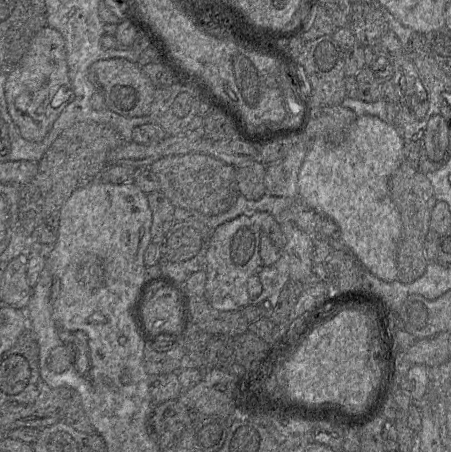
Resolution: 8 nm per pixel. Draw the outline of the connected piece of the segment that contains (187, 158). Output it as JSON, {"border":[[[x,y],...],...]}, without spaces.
{"border":[[[201,153],[170,155],[150,166],[159,179],[160,191],[174,207],[196,210],[206,216],[227,212],[239,196],[236,168],[212,156]]]}

